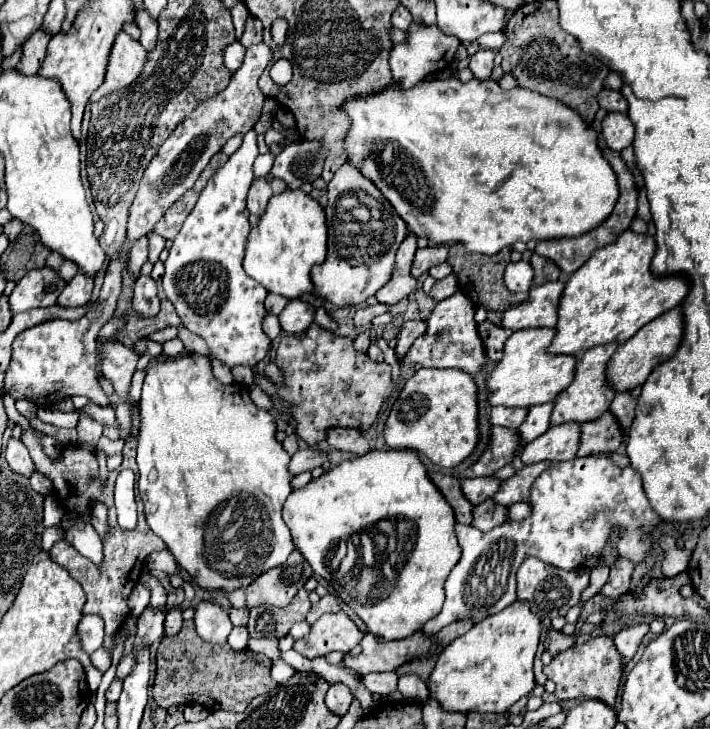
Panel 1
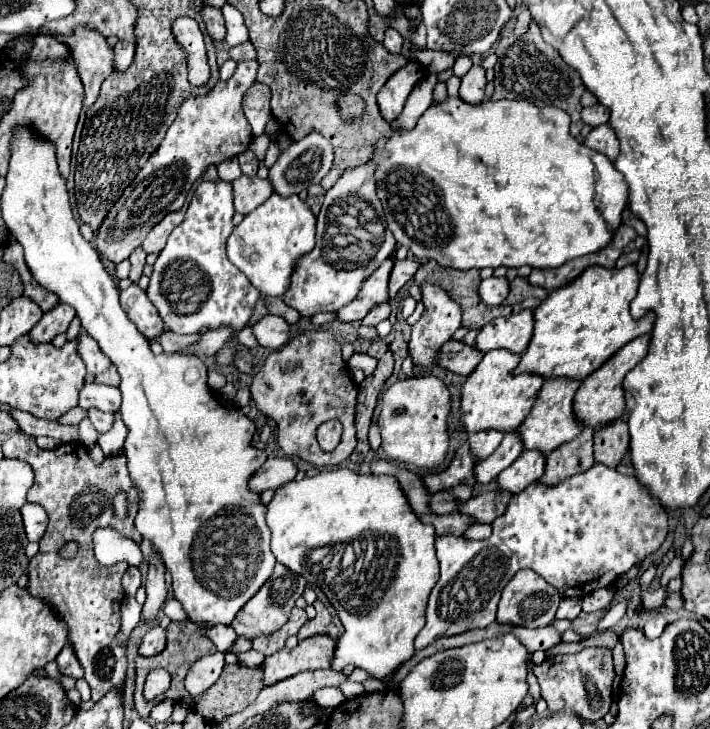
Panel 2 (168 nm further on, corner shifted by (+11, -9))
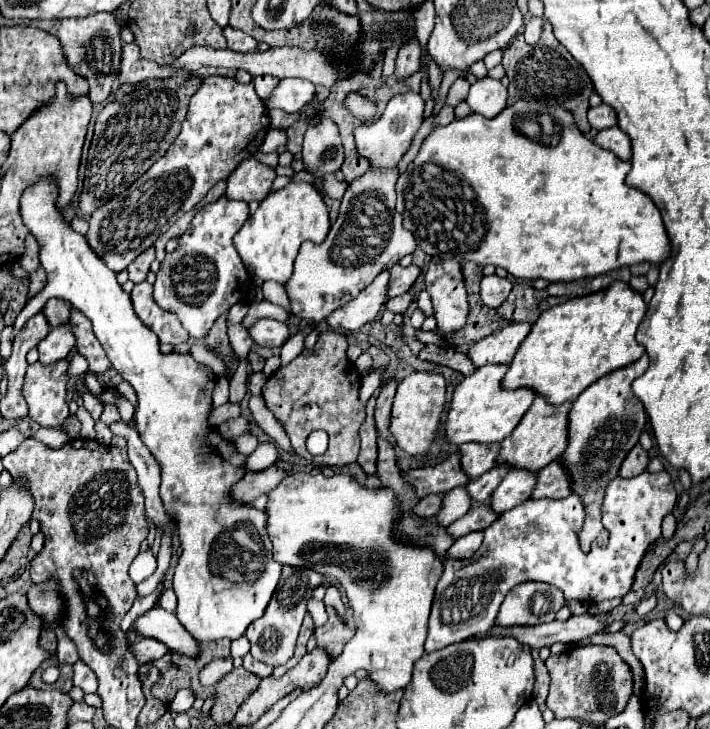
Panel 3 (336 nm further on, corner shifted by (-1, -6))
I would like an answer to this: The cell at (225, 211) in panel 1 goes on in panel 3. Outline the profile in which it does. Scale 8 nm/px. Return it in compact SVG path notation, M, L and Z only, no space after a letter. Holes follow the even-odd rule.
M226 195L218 197L218 201L204 205L196 213L188 231L180 237L176 251L168 253L160 263L154 283L154 299L162 309L176 313L182 327L194 339L202 339L220 315L248 295L250 277L232 245L232 237L240 231L246 219L248 203L232 201Z

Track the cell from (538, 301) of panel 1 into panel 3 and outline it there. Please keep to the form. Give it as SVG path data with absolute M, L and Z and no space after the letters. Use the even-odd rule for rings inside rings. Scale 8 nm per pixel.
M508 323L506 327L474 343L468 351L468 357L476 367L486 363L510 363L522 341L528 337L530 329L530 323Z

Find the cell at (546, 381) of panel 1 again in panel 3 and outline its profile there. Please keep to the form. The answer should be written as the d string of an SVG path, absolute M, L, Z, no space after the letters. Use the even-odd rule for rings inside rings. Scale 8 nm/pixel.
M484 365L478 367L474 375L466 377L462 383L456 385L454 395L452 395L452 405L448 411L448 421L446 421L446 439L450 443L462 445L468 441L476 443L494 443L504 439L504 435L512 433L512 427L520 423L524 417L524 411L534 403L536 391L528 387L520 389L504 389L502 387L502 377L506 375L508 365Z

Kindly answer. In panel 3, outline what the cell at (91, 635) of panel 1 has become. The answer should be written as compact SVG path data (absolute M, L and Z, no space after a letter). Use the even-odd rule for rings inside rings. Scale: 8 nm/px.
M78 659L72 667L74 667L74 685L80 687L84 693L96 693L96 675L94 675L94 671L82 659Z

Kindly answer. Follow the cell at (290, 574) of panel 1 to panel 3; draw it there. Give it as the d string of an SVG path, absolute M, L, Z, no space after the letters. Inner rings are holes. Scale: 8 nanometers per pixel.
M286 565L282 569L282 577L280 583L264 611L264 615L260 619L256 619L254 623L250 623L246 637L252 643L252 657L270 665L282 665L288 661L288 657L292 657L292 649L296 645L296 637L306 613L306 603L312 597L312 591L320 585L324 585L324 577L312 569L304 569L304 567L290 567Z

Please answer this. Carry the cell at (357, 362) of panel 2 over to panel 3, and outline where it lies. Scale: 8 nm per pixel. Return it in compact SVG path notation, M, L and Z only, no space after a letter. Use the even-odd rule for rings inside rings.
M374 369L368 377L364 377L364 381L362 381L362 389L360 389L360 401L362 401L364 405L366 405L366 401L370 399L370 395L374 393L374 389L380 385L382 375L384 375L384 371Z

